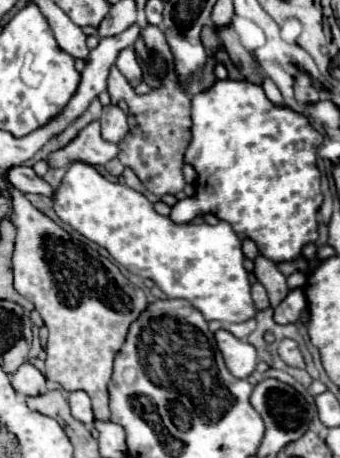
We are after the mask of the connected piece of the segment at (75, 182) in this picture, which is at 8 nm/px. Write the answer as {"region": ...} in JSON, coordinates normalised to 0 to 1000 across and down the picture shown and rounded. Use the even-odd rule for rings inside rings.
{"region":[[[235,352],[212,356],[182,386],[153,443],[188,487],[324,548],[359,583],[424,609],[447,609],[500,653],[559,657],[600,697],[700,705],[753,688],[729,592],[712,579],[712,531],[665,483],[641,491],[512,491],[506,478],[459,465],[418,421],[318,395],[282,365]]]}

